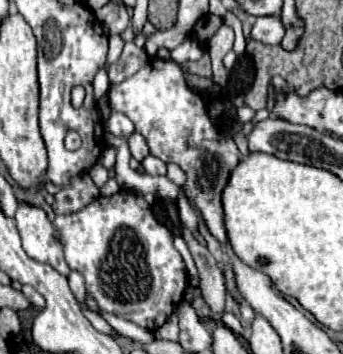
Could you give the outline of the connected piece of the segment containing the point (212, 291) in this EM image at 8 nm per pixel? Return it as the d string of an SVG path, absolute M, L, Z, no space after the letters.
M180 222L180 226L182 226L182 238L186 240L186 244L192 252L192 258L196 262L196 268L198 268L198 278L200 278L198 286L202 290L202 298L212 312L222 314L224 312L224 298L226 298L224 274L218 268L214 256L208 252L208 248L194 238L194 234L184 226L184 222Z

